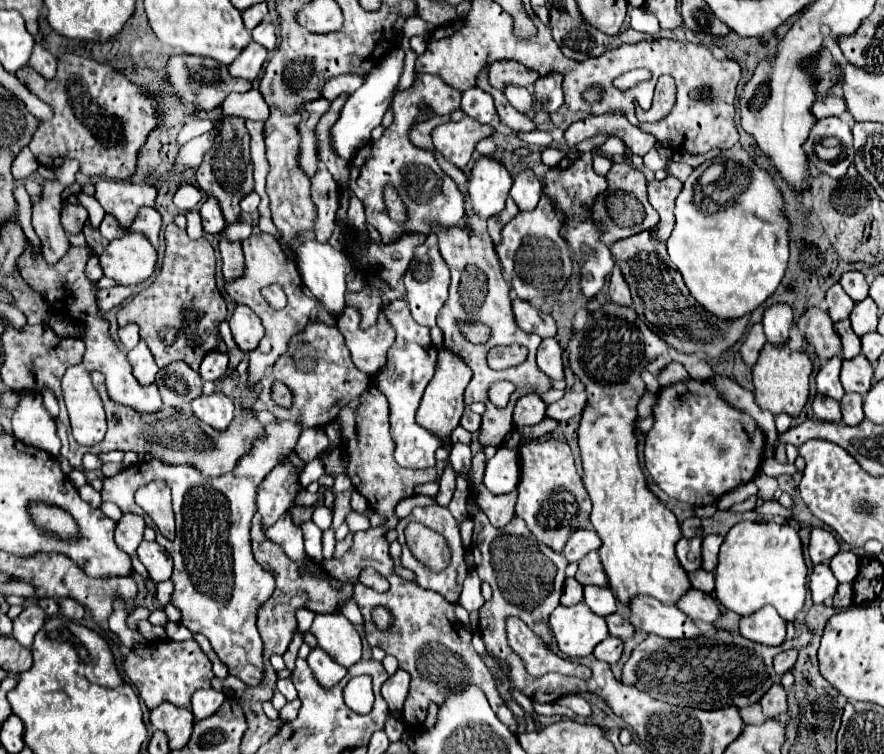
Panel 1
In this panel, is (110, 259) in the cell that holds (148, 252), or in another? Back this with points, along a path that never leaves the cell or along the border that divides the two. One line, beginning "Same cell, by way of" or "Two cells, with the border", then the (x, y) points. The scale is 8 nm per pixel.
Same cell, by way of (127, 254)

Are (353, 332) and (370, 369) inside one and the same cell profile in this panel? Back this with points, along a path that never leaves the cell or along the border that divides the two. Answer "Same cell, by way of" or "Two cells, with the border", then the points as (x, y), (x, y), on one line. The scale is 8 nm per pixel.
Same cell, by way of (371, 366)

